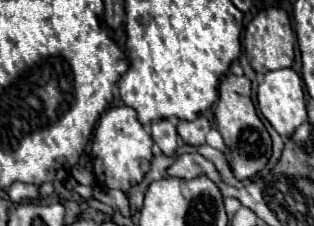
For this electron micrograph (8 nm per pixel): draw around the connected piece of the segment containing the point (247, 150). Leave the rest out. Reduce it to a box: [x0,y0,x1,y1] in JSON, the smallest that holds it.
[215,73,271,181]

